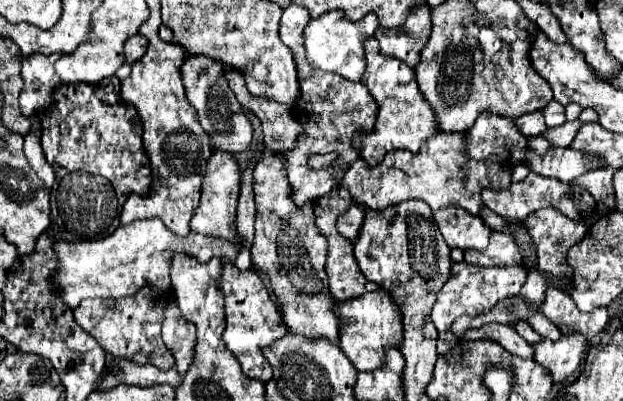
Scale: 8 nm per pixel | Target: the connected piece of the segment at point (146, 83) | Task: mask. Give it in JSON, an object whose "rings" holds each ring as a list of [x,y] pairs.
{"rings":[[[143,35],[149,41],[147,53],[135,61],[131,65],[131,75],[121,81],[121,99],[129,105],[133,105],[141,117],[143,123],[143,145],[145,151],[149,155],[151,161],[151,193],[147,193],[145,197],[139,195],[129,195],[123,211],[121,211],[121,223],[129,223],[135,219],[151,219],[157,217],[161,219],[173,233],[185,237],[191,229],[189,229],[189,221],[195,213],[195,209],[199,207],[199,197],[201,197],[201,183],[203,183],[203,175],[205,175],[205,167],[207,167],[207,159],[211,157],[211,141],[209,135],[203,131],[199,119],[197,119],[197,111],[187,103],[185,97],[185,87],[181,81],[181,65],[185,61],[185,51],[181,45],[175,43],[165,43],[159,35]]]}

